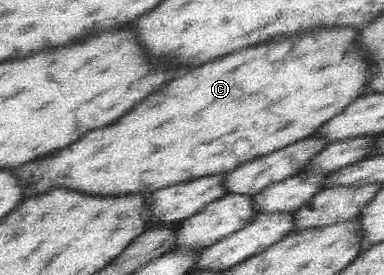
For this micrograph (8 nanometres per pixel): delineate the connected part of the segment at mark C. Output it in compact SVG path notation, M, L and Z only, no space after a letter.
M322 28L322 30L304 32L304 34L294 34L290 38L280 36L276 42L270 42L270 44L238 50L238 52L234 52L230 56L224 56L220 60L214 60L214 62L210 62L206 66L194 68L188 74L184 74L182 78L170 80L170 84L162 86L158 92L152 92L150 96L144 96L142 102L138 102L138 106L128 110L126 116L122 116L122 120L116 120L108 128L94 128L94 132L88 132L78 142L74 142L74 144L70 144L70 146L66 146L62 150L50 152L42 160L22 164L18 168L18 180L22 180L22 198L38 196L38 192L50 192L50 188L74 188L74 192L86 192L86 196L134 196L134 192L138 192L138 194L156 192L158 188L166 188L166 184L186 184L186 180L198 180L198 176L214 176L214 172L222 174L232 172L237 166L245 162L259 159L276 149L280 150L285 146L308 138L320 124L330 120L342 108L346 108L352 100L356 100L360 96L360 90L362 90L366 80L368 80L368 68L366 68L364 58L354 50L354 30L338 30L338 28L324 30Z

